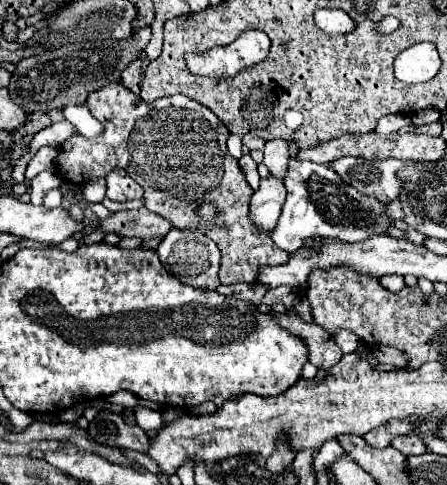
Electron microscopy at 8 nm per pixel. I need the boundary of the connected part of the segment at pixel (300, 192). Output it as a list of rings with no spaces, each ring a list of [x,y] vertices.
[[[291,157],[283,183],[287,187],[287,201],[271,237],[275,245],[285,251],[297,251],[307,237],[331,237],[345,243],[357,243],[369,235],[381,235],[385,227],[391,225],[391,219],[383,213],[383,203],[357,193],[357,189],[343,183],[343,179],[327,165]]]

